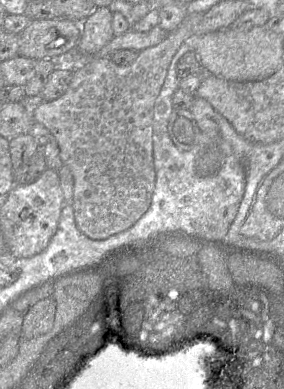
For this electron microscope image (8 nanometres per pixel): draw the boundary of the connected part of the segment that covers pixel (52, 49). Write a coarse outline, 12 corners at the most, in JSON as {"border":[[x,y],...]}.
{"border":[[32,19],[18,53],[34,61],[77,49],[80,22]]}

